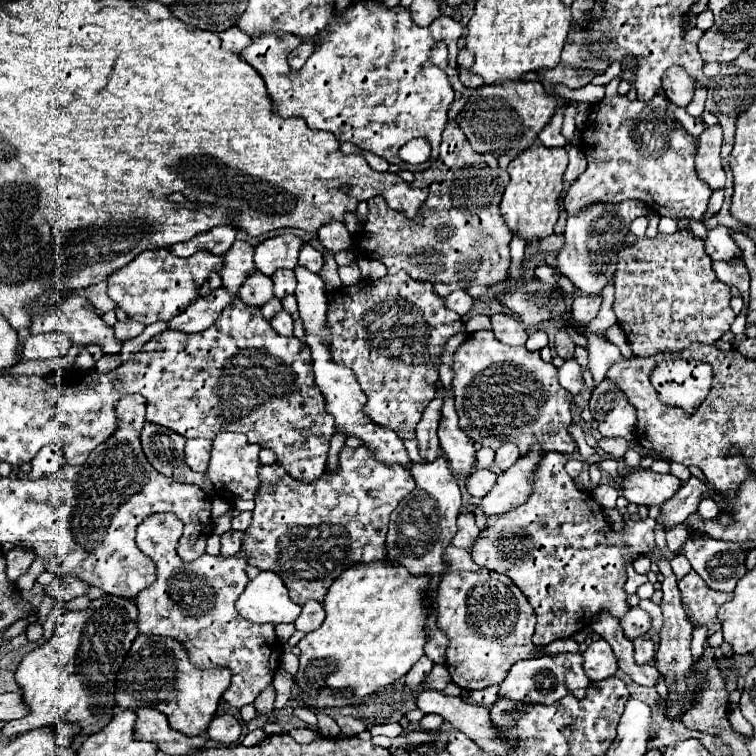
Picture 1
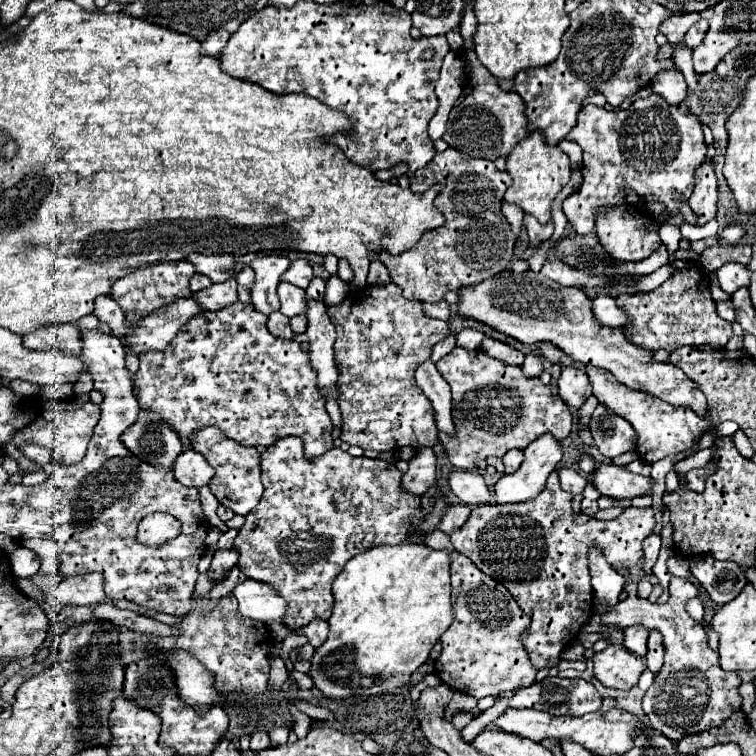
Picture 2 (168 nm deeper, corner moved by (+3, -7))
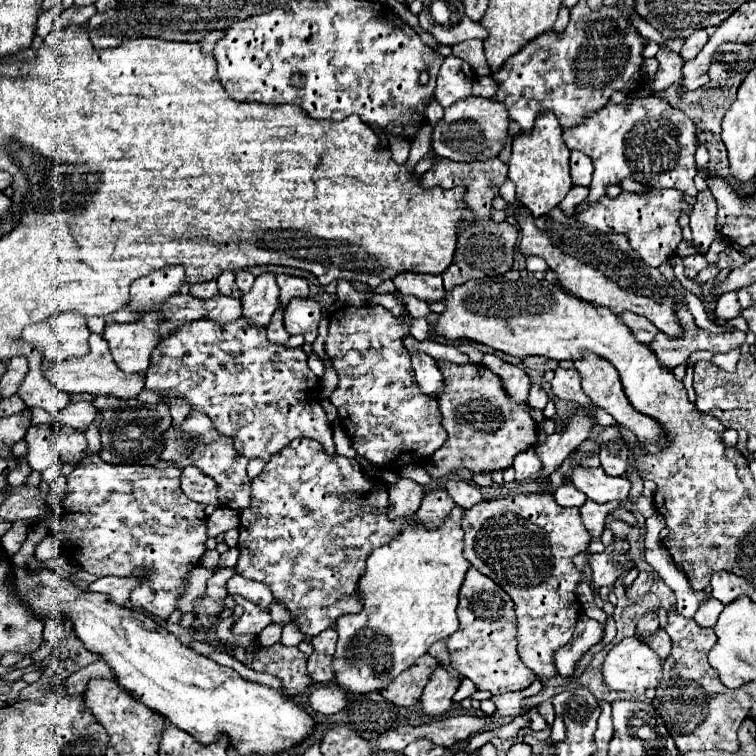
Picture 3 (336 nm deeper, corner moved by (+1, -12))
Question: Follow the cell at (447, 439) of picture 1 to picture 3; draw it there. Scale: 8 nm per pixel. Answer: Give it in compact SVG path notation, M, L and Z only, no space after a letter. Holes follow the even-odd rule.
M413 352L411 362L415 372L415 382L421 388L421 392L429 396L439 396L439 392L445 388L445 382L437 368L437 362L431 356L421 352Z

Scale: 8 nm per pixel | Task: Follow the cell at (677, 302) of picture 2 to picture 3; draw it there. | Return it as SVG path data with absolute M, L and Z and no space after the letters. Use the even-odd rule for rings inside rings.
M687 306L675 310L675 316L683 328L681 336L669 338L669 336L665 336L665 332L657 332L655 340L649 344L649 348L661 360L661 364L665 364L665 368L669 368L669 370L673 370L677 364L685 364L687 358L697 350L709 350L713 354L729 352L729 350L739 348L745 342L745 332L741 332L741 330L713 334L709 330L699 328Z

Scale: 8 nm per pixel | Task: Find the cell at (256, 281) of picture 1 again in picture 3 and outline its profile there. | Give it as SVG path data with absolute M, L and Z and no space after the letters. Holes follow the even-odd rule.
M247 270L237 272L237 278L235 278L235 282L237 282L237 286L239 286L239 290L241 290L243 294L247 294L247 292L251 290L253 280L255 280L255 276L253 276L251 272L247 272Z

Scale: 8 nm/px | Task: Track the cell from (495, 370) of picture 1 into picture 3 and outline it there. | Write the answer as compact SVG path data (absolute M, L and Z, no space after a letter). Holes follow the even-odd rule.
M437 362L437 366L445 380L445 392L437 400L447 440L431 456L433 468L427 468L427 472L433 478L441 478L457 468L469 468L473 474L505 470L519 452L537 444L537 422L531 418L531 408L513 402L497 374L481 364Z

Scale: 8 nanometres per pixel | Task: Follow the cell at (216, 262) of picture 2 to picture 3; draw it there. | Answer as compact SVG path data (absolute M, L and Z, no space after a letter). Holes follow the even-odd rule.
M231 270L221 272L221 276L217 278L217 284L219 284L219 294L233 296L233 298L241 298L241 296L243 296L243 294L239 292L237 284L235 284L235 272L231 272Z

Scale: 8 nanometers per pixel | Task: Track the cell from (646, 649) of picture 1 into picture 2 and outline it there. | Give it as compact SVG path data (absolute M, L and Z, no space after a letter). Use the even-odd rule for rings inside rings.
M633 625L633 627L627 627L627 629L625 629L623 645L625 645L629 651L633 651L635 655L645 657L645 655L647 655L647 637L649 637L649 629L639 627L639 625Z

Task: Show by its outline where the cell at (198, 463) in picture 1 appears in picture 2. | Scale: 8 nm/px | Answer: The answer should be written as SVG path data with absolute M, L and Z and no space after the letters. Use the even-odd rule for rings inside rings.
M187 449L173 463L175 479L185 487L203 487L213 477L213 467L205 461L203 455Z

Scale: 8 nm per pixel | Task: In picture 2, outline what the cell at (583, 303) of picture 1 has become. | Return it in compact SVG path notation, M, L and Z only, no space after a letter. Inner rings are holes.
M597 295L593 299L593 313L599 323L609 327L623 327L623 323L627 323L627 313L621 311L609 295Z

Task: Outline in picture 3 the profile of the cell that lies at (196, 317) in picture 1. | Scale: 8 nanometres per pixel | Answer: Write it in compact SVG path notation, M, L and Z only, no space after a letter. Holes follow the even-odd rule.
M149 312L137 322L107 322L103 336L109 342L115 364L125 372L147 370L153 348L161 342L159 326L165 324L161 312Z

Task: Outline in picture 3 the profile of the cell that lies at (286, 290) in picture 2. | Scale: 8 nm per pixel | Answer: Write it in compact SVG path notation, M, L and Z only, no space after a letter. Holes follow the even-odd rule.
M291 298L285 310L285 328L289 334L305 334L317 330L321 320L321 306L313 298Z

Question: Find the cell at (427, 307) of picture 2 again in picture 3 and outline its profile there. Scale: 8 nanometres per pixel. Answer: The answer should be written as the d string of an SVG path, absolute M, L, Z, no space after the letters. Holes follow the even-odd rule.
M395 294L399 296L399 300L407 306L407 312L413 316L413 318L427 318L431 314L431 308L427 302L423 300L415 300L413 296L401 296L401 294Z

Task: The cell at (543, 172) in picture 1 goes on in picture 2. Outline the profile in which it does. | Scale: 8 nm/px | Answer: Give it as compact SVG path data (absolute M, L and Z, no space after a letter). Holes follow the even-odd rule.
M541 131L529 133L525 139L521 139L511 155L507 157L505 171L513 177L513 185L505 191L505 201L519 205L525 213L531 213L539 223L551 221L551 201L555 195L567 185L571 169L569 169L569 157L559 149L559 145L549 147L543 139Z

